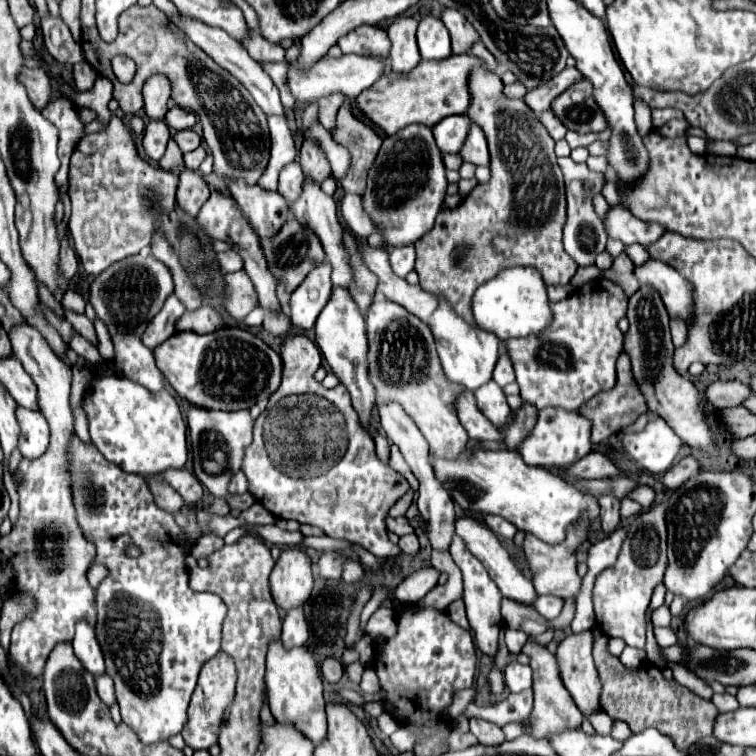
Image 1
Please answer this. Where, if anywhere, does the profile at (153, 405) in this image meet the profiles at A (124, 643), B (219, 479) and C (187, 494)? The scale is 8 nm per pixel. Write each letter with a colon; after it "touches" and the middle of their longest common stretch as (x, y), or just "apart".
A: touches (116, 464)
B: touches (186, 431)
C: touches (171, 467)

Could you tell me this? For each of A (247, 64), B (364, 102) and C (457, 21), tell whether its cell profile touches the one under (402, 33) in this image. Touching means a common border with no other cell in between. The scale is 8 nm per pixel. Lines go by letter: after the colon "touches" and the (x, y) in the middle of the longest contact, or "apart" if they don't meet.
A: apart
B: touches (403, 72)
C: apart

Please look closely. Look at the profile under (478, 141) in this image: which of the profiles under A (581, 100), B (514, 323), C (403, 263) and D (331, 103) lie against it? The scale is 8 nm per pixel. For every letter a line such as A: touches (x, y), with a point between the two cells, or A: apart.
A: apart
B: apart
C: apart
D: apart

